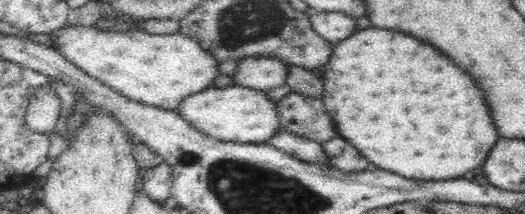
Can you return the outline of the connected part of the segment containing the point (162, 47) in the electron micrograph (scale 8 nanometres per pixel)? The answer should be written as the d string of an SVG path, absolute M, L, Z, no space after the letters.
M67 24L58 33L59 35L55 38L55 42L52 42L51 47L75 67L79 67L79 70L131 100L160 109L176 111L179 102L185 96L211 87L213 79L219 74L215 57L205 51L197 41L189 39L183 34L150 34L145 28L140 30L131 28L127 32L106 31L95 25L69 26Z

